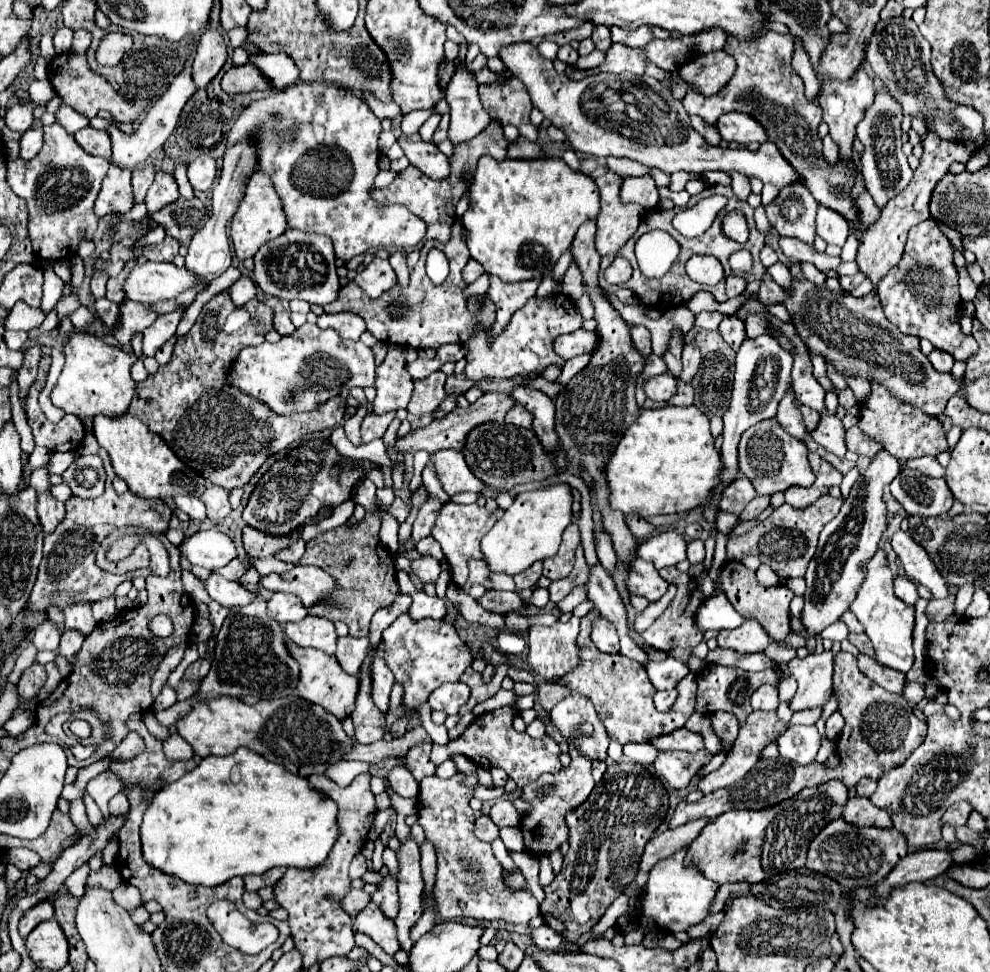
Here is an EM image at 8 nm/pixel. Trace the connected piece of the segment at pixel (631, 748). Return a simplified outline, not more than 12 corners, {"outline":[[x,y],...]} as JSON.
{"outline":[[626,744],[624,758],[652,764],[658,750],[652,744]]}

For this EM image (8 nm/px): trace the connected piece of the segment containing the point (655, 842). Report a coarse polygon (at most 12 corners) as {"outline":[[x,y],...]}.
{"outline":[[698,818],[646,844],[640,872],[688,848],[712,822]]}

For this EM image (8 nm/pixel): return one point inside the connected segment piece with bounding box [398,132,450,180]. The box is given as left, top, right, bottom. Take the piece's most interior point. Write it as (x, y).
(424, 155)

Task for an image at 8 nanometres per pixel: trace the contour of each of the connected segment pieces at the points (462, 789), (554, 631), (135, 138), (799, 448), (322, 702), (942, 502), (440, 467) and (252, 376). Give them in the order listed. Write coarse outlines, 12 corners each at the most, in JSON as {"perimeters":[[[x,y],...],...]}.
{"perimeters":[[[464,774],[426,778],[418,822],[436,848],[434,900],[454,922],[526,924],[528,888],[504,884],[474,836]],[[580,618],[532,626],[528,664],[562,678],[580,664]],[[192,64],[126,136],[106,126],[112,162],[132,168],[160,150],[198,90]],[[766,420],[742,434],[740,472],[758,496],[810,486],[802,440]],[[286,648],[300,664],[296,694],[338,720],[354,710],[358,676],[334,656]],[[902,470],[890,490],[912,516],[954,502],[944,478]],[[458,450],[430,454],[436,478],[448,496],[478,494],[482,482]],[[304,324],[244,348],[242,394],[290,416],[372,386],[374,354]]]}

